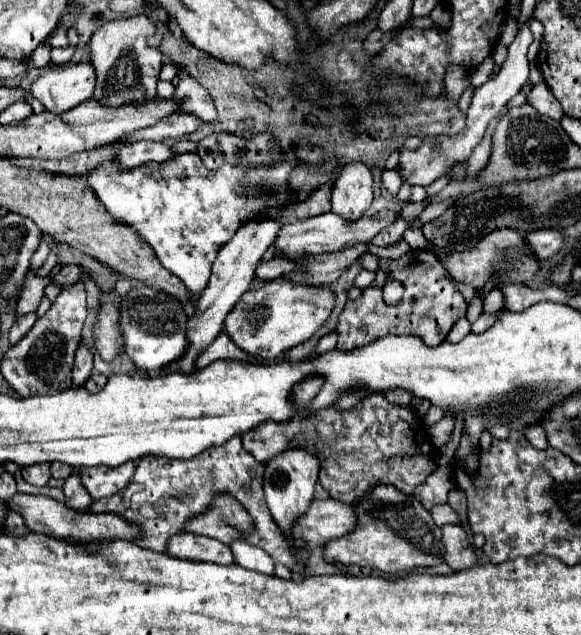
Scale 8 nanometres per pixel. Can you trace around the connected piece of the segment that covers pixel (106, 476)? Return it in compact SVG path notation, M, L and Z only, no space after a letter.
M123 463L121 467L89 467L81 471L81 479L85 489L93 499L109 497L121 489L125 489L135 473L137 465L135 463Z

